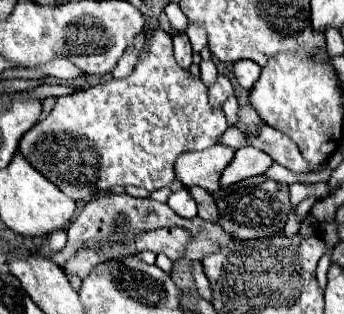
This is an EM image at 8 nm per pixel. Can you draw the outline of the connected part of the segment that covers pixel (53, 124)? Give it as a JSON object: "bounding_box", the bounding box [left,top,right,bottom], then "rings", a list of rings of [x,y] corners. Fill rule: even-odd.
{"bounding_box":[18,30,228,200],"rings":[[[156,30],[156,32],[152,34],[152,38],[150,38],[150,50],[148,50],[148,54],[138,60],[134,72],[132,72],[128,78],[124,78],[124,80],[112,78],[112,80],[102,82],[102,84],[98,84],[98,86],[94,86],[94,88],[88,88],[88,90],[84,90],[84,92],[78,92],[78,94],[74,94],[74,96],[58,98],[56,106],[54,106],[52,112],[46,116],[46,120],[34,124],[34,126],[30,128],[30,132],[26,132],[26,134],[22,136],[20,146],[18,146],[18,152],[20,152],[40,174],[44,174],[44,178],[48,178],[52,184],[56,184],[56,186],[58,186],[66,196],[70,196],[72,200],[82,200],[82,198],[86,198],[86,196],[92,196],[92,194],[98,192],[98,190],[106,192],[106,190],[110,190],[110,188],[116,186],[116,184],[120,184],[120,186],[134,184],[134,186],[142,186],[142,188],[146,188],[146,190],[152,192],[152,190],[170,186],[170,184],[174,182],[174,162],[176,162],[176,158],[178,158],[180,154],[184,154],[184,152],[196,152],[196,150],[204,150],[204,148],[208,148],[208,146],[214,146],[214,144],[218,142],[218,136],[224,134],[226,128],[228,128],[228,124],[226,124],[226,118],[224,118],[222,108],[210,108],[208,96],[206,96],[206,86],[200,82],[200,78],[192,78],[192,74],[190,74],[188,70],[184,70],[184,68],[180,68],[180,66],[176,64],[174,54],[172,54],[172,38],[170,38],[166,32]]]}

